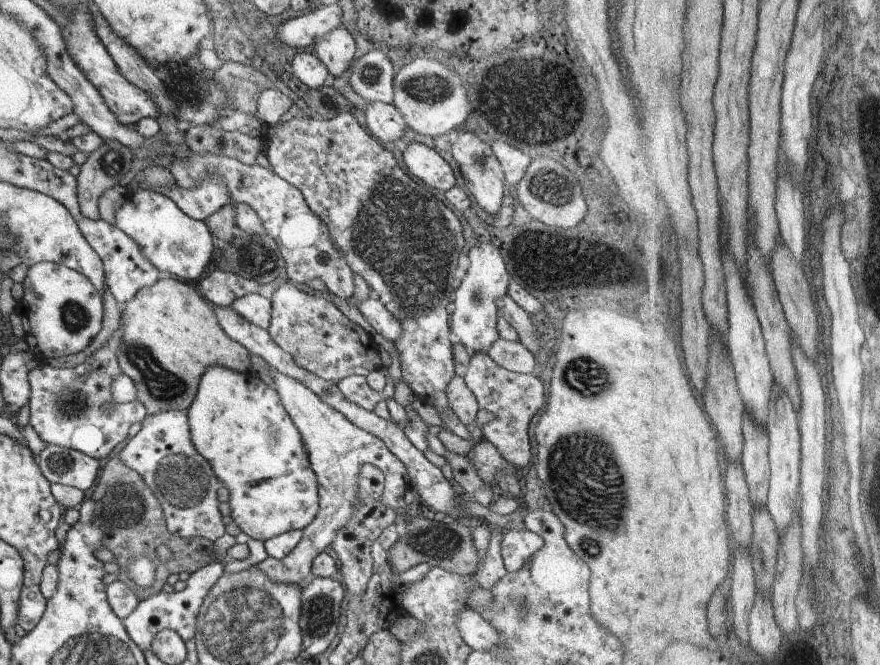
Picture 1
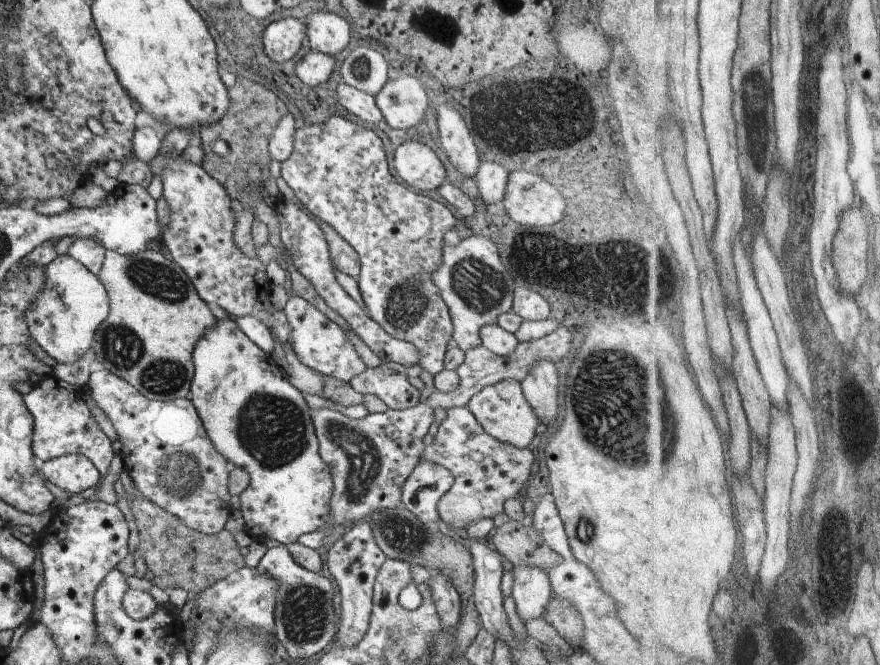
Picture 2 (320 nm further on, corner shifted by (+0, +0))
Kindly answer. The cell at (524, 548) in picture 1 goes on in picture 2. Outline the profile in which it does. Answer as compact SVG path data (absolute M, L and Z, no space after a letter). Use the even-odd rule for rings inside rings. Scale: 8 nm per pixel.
M514 567L511 596L524 624L542 616L552 597L549 576L536 567Z

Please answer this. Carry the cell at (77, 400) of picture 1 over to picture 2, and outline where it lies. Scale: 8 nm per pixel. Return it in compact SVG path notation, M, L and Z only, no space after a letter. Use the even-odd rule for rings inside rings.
M54 375L41 376L40 382L23 399L33 416L33 456L44 462L64 455L79 454L88 458L101 476L109 471L115 455L112 441L99 427L79 387L65 384Z

